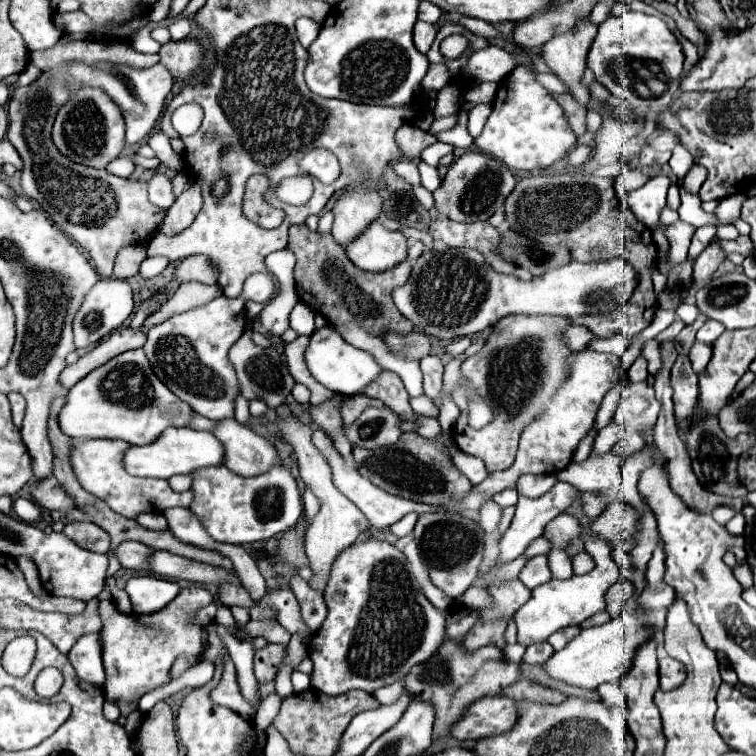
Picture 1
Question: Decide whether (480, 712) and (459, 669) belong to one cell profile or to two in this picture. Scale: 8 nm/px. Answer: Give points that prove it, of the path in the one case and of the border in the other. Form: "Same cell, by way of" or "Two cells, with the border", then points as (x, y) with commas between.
Two cells, with the border (450, 736), (450, 730), (452, 730), (453, 725), (464, 718), (468, 708), (473, 703), (476, 703), (479, 699), (500, 695), (501, 693)

